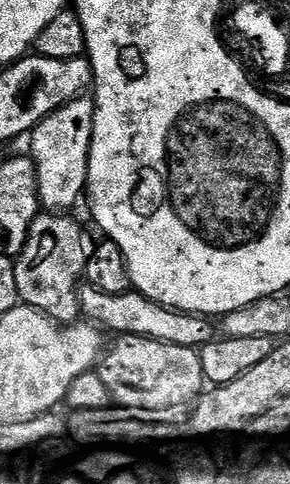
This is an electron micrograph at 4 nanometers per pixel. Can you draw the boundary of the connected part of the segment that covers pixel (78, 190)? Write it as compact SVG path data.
M81 96L50 112L50 116L46 116L46 120L42 120L31 131L30 157L36 165L38 196L45 211L68 212L79 198L81 201L88 184L88 161L94 136L95 111L95 101L91 97Z

